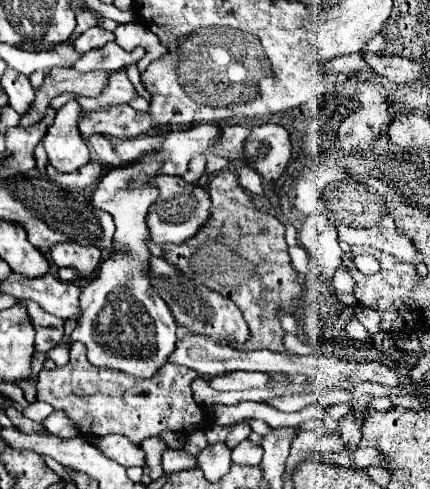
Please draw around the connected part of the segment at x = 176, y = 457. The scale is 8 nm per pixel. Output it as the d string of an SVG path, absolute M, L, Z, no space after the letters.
M166 450L162 456L164 472L180 472L196 468L196 458L184 450Z

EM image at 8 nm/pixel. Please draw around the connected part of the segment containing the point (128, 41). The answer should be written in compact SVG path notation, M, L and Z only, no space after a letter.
M140 22L118 24L118 28L114 30L114 34L116 34L116 42L118 42L122 48L142 46L142 48L146 50L144 59L141 59L137 63L140 73L142 73L151 62L158 60L160 56L164 56L164 54L168 52L166 46L162 46L160 40L158 40L146 26L142 26Z

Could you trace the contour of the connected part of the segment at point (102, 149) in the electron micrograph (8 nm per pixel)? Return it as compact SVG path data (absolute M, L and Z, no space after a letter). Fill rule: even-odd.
M92 134L92 136L88 138L88 142L90 142L94 154L100 156L102 162L106 162L108 166L114 166L114 162L118 162L118 158L114 158L114 146L112 146L112 142L110 142L106 136L102 136L102 134Z

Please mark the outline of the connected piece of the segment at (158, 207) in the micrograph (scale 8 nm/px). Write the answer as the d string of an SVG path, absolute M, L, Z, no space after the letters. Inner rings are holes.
M156 176L154 184L158 186L158 198L152 206L152 210L148 210L146 214L146 226L150 232L150 240L156 244L182 244L186 240L190 240L200 228L202 224L208 220L210 214L210 196L204 188L200 186L192 186L186 184L180 176Z

